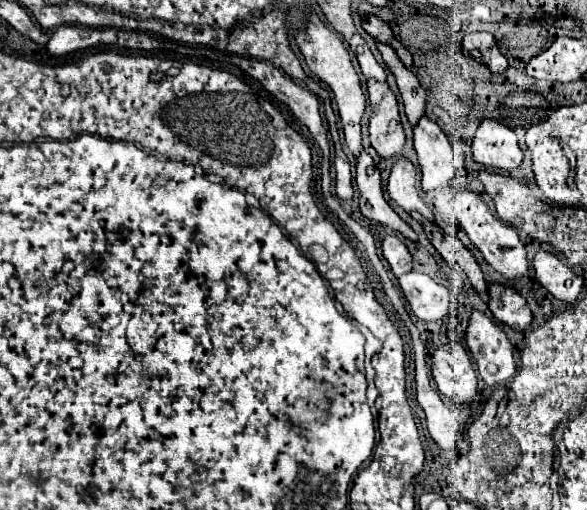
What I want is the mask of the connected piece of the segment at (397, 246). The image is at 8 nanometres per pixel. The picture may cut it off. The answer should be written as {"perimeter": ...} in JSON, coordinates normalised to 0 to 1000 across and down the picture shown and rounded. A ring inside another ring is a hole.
{"perimeter":[[[659,461],[652,469],[652,500],[666,520],[666,531],[673,543],[683,543],[687,535],[700,531],[700,496],[690,484],[690,476],[676,461]]]}

